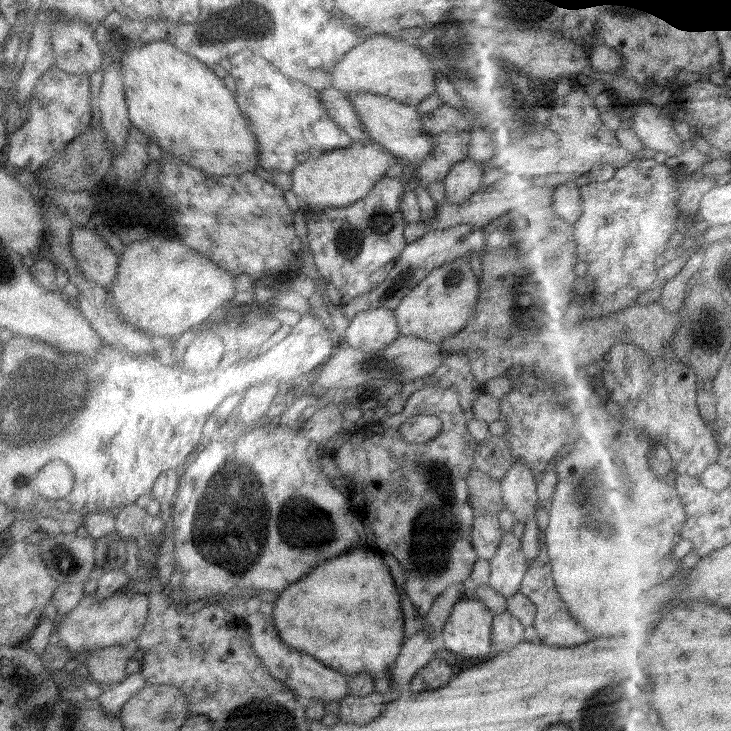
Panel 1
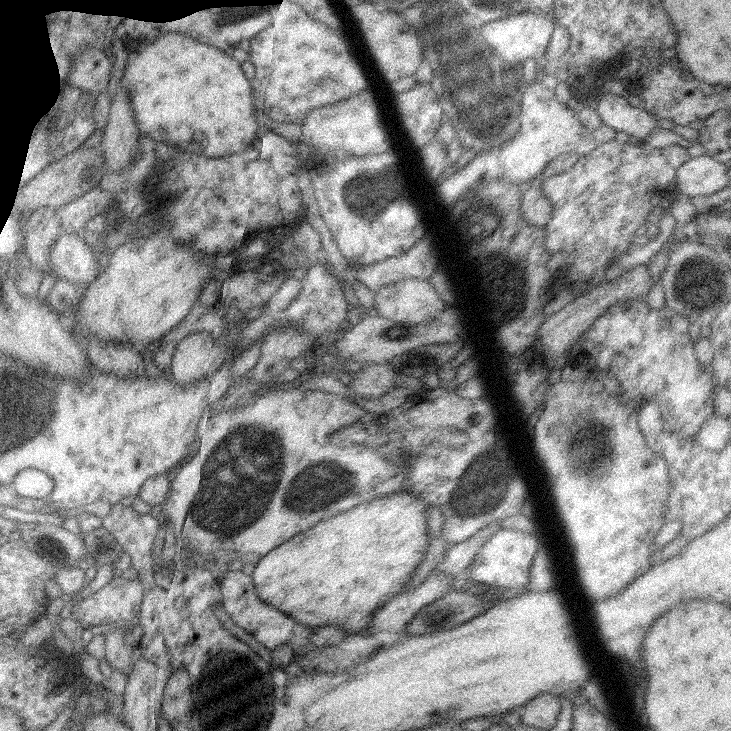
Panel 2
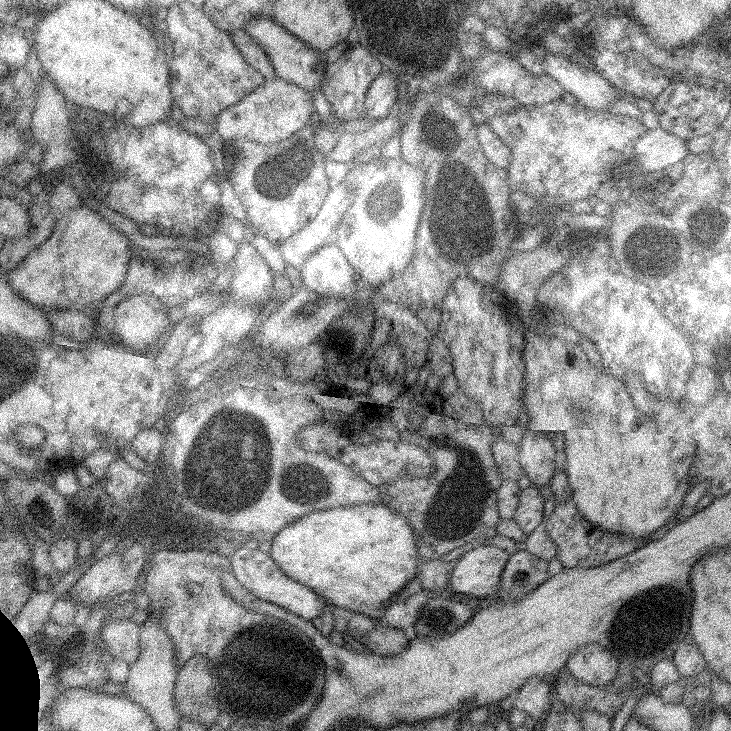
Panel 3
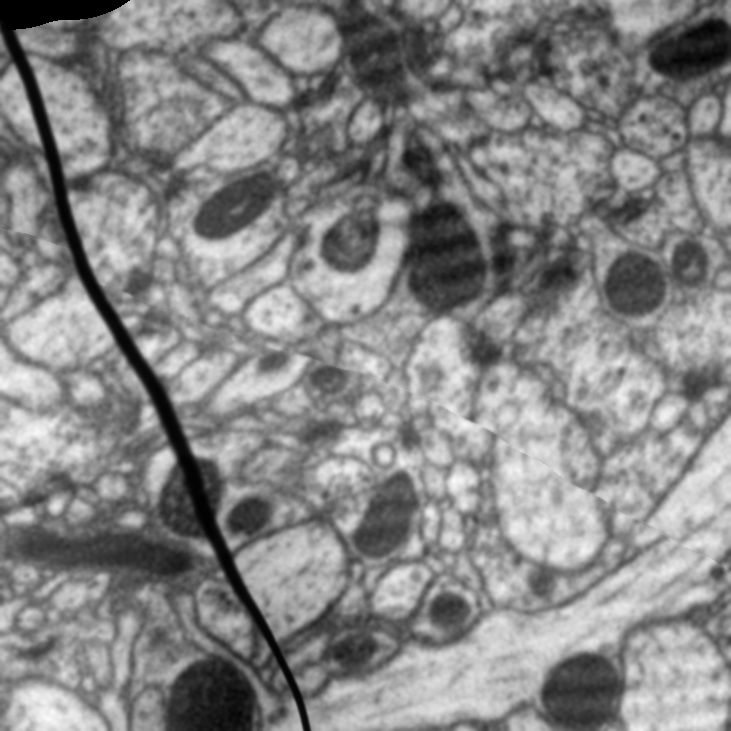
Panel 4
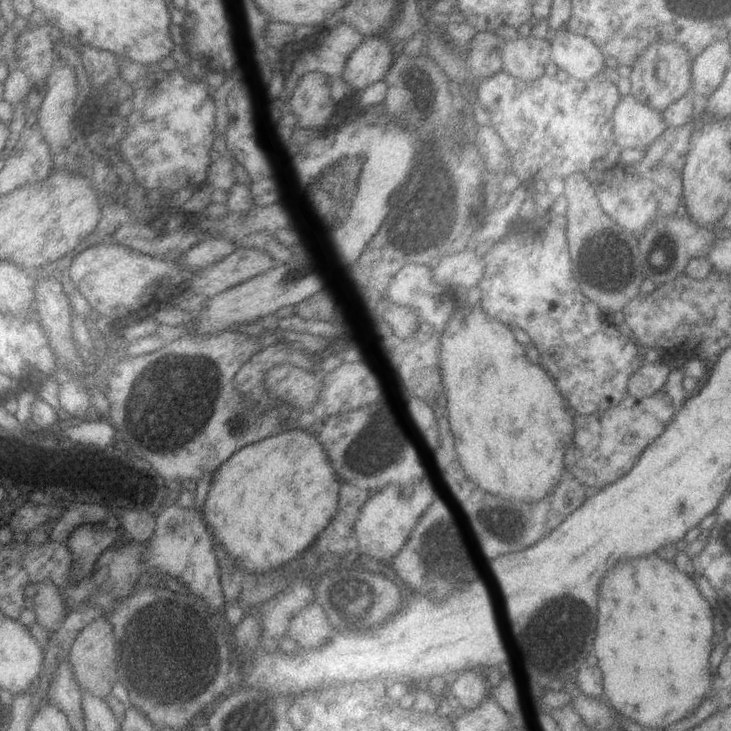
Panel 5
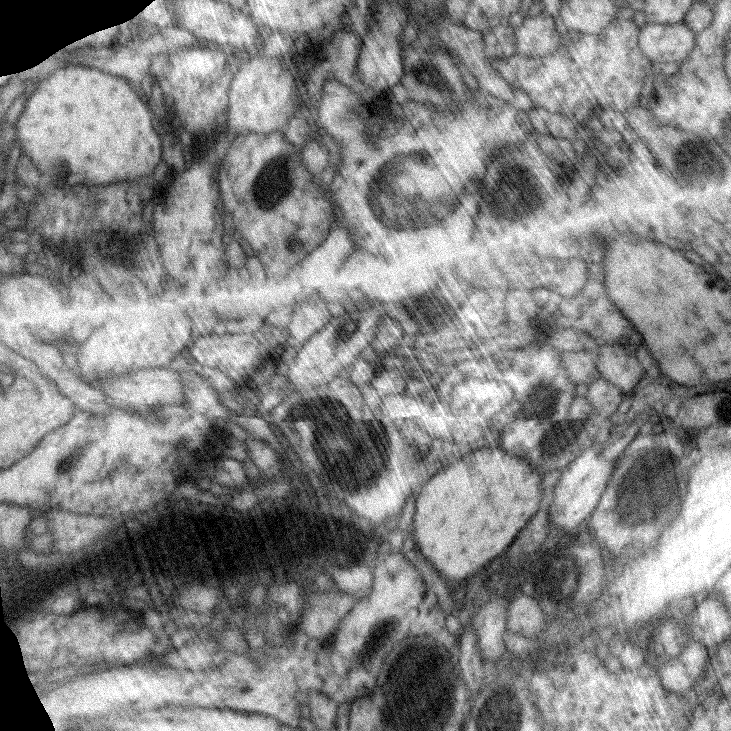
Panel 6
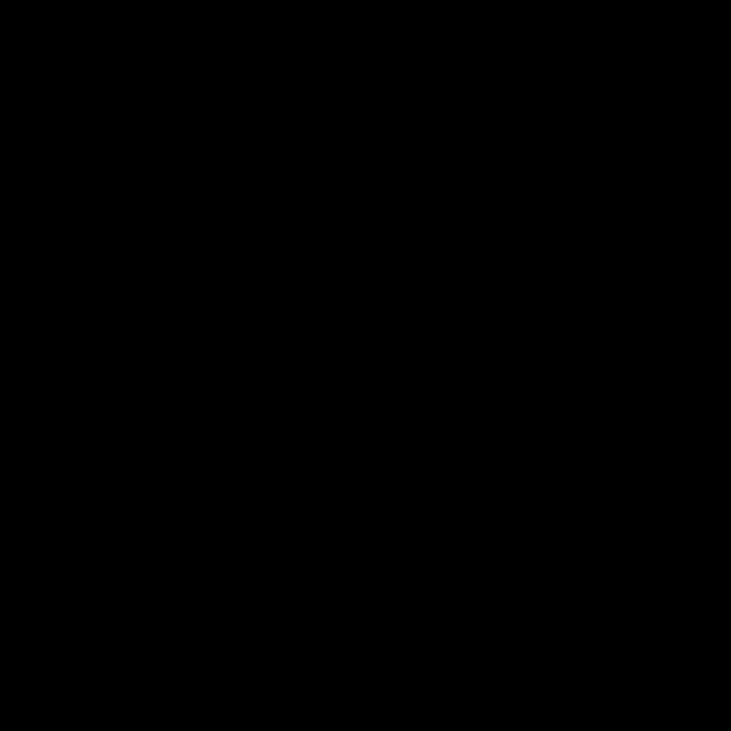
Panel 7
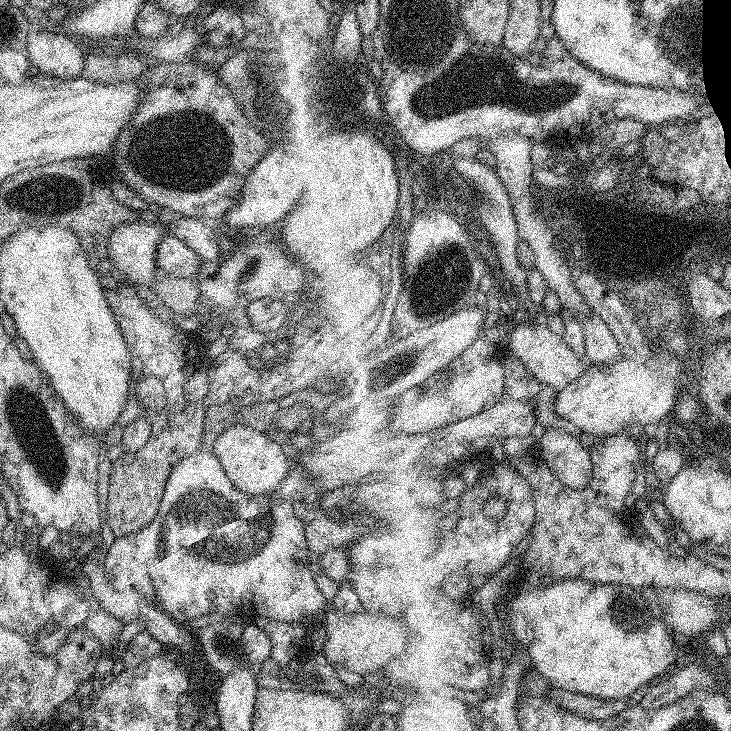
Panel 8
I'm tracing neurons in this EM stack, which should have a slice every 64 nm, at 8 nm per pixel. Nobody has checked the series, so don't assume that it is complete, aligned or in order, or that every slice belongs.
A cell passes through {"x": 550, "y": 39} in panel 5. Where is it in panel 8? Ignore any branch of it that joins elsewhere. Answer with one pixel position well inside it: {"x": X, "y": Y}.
{"x": 7, "y": 651}

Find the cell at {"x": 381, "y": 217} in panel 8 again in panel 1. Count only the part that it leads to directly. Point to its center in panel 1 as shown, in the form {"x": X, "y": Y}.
{"x": 353, "y": 620}

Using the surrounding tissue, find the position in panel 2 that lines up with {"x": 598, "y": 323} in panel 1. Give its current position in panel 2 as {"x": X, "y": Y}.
{"x": 580, "y": 305}

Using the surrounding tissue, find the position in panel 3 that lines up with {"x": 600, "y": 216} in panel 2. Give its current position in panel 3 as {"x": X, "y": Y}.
{"x": 550, "y": 173}

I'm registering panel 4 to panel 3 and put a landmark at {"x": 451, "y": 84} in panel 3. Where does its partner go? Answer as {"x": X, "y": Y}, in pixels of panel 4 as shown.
{"x": 430, "y": 121}

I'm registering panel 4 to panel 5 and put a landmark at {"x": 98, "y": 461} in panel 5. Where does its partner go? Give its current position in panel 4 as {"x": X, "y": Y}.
{"x": 133, "y": 543}

